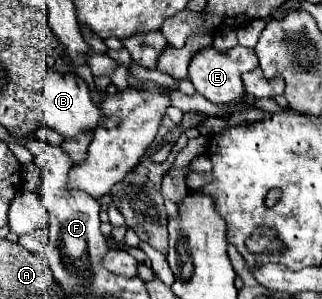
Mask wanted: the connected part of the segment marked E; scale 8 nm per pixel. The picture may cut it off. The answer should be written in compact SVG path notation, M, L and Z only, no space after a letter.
M235 46L227 52L217 52L215 48L205 48L201 50L199 54L195 54L191 66L189 66L189 78L195 86L195 90L205 96L209 102L213 104L231 104L231 102L239 102L243 100L243 80L241 76L245 72L251 72L255 70L259 64L257 64L257 56L253 52L253 48L245 48L245 46Z

